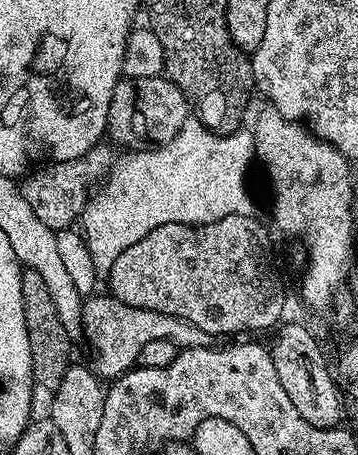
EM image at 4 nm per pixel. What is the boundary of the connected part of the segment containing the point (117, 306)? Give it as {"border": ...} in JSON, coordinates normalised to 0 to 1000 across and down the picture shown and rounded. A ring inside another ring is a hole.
{"border":[[[265,646],[235,657],[229,736],[243,738],[257,769],[265,771],[263,815],[288,831],[330,831],[380,807],[405,752],[461,743],[508,769],[573,765],[595,747],[581,730],[561,725],[539,708],[517,708],[483,690],[450,690],[439,681],[394,681],[383,673],[360,673],[307,646]]]}

